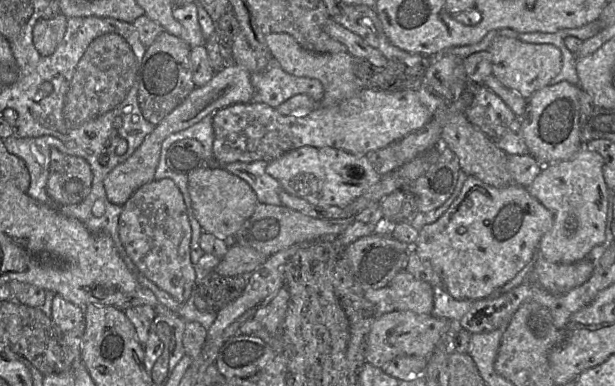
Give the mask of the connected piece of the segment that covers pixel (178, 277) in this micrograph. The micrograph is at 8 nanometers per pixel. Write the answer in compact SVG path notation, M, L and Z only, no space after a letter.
M152 180L132 194L119 218L119 237L143 275L180 303L190 298L200 272L191 261L191 226L183 195L173 180Z

